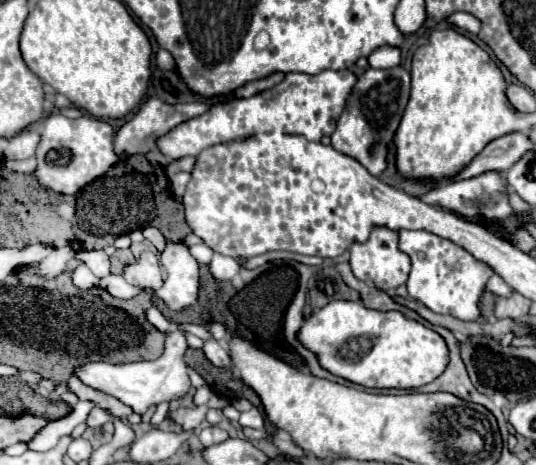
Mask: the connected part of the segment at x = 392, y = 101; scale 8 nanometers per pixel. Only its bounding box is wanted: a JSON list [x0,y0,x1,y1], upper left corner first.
[330,67,410,177]

